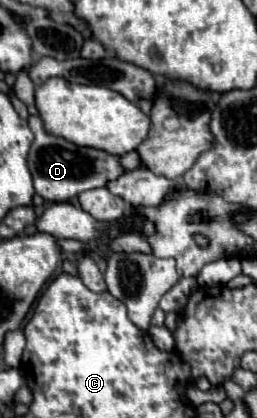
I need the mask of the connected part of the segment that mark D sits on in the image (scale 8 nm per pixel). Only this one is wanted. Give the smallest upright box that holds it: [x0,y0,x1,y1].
[29,117,125,201]

